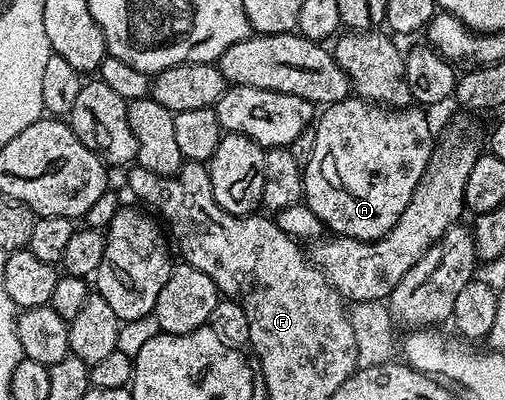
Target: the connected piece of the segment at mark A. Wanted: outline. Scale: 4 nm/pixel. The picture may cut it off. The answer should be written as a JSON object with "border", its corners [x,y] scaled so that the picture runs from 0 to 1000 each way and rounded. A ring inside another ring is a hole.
{"border":[[[715,243],[651,260],[640,278],[646,280],[628,290],[614,400],[604,400],[598,433],[604,513],[634,543],[640,570],[661,588],[685,588],[693,598],[760,593],[776,563],[792,553],[792,533],[808,523],[816,483],[824,483],[824,463],[832,463],[832,443],[840,443],[840,423],[848,423],[863,338],[851,330],[846,280],[828,263],[782,273]]]}

